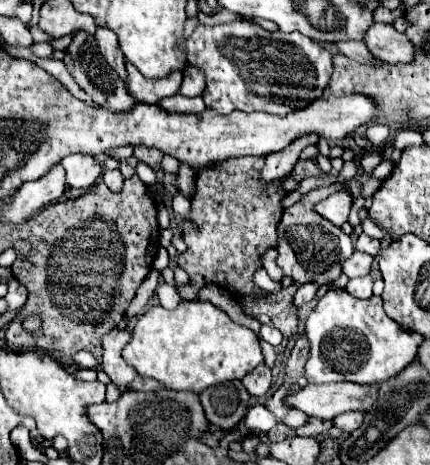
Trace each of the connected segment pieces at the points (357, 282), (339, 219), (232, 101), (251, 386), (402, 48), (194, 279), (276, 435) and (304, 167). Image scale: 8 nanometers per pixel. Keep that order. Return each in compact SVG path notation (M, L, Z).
M363 276L363 278L353 278L353 280L349 280L349 284L347 284L347 292L351 294L351 296L355 296L355 298L371 298L373 294L371 294L371 286L373 286L373 280L371 280L371 276Z
M341 190L341 192L335 192L333 196L329 196L327 200L319 202L315 206L315 210L327 218L329 222L333 222L335 226L343 226L347 222L347 216L351 210L351 194L347 190Z
M239 20L219 26L199 24L187 40L187 60L191 66L197 66L205 74L207 86L203 92L203 100L207 108L217 110L219 114L231 114L233 110L241 110L241 112L269 112L269 114L285 116L321 98L333 74L331 52L325 50L315 40L299 32L291 32L291 34L285 34L281 30L267 32L257 24L239 22Z
M261 364L251 374L247 374L241 382L243 382L243 386L247 388L247 392L251 396L261 398L271 388L271 370L265 364Z
M373 24L365 34L365 44L379 60L387 64L413 62L413 44L389 24Z
M253 156L229 158L225 162L215 162L213 166L205 166L197 174L197 190L191 198L191 211L185 218L183 226L183 240L187 244L187 250L179 256L179 266L189 274L189 282L179 288L181 300L197 300L199 290L207 284L227 288L239 298L267 296L265 290L255 286L253 274L263 268L261 256L265 254L265 250L277 246L277 224L281 222L281 214L283 214L281 200L285 198L285 190L281 188L283 180L261 182L261 178L257 178L257 174L261 174L263 162L265 158L253 158Z
M278 423L273 429L268 432L270 442L281 442L288 438L296 436L296 430L286 426L283 423Z
M299 160L287 178L301 182L303 178L309 178L309 176L321 176L321 168L313 160Z

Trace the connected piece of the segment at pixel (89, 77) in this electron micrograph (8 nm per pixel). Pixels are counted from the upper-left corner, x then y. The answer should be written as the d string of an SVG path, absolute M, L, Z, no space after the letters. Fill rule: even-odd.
M77 32L71 46L67 48L67 56L65 56L65 66L67 70L71 72L71 76L75 78L75 82L99 104L99 106L105 106L113 112L125 112L125 110L131 110L135 106L135 98L125 90L125 84L123 80L115 74L113 68L107 66L105 58L101 58L99 50L97 50L97 42L91 34L87 32Z

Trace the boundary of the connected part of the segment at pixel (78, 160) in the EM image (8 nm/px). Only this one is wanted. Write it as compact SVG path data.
M69 154L61 164L67 172L67 188L89 188L103 174L99 160L85 154Z

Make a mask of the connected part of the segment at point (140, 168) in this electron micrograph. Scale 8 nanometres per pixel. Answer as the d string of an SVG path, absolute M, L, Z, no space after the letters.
M140 162L136 166L136 174L144 183L157 183L157 177L155 172L144 162Z

